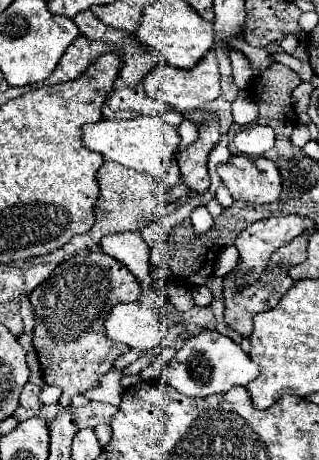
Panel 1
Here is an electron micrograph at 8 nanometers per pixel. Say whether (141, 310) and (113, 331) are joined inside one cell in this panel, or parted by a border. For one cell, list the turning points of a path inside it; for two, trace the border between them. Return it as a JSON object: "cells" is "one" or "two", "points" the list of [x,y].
{"cells":"one","points":[[129,321]]}

